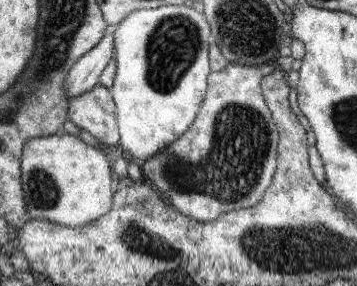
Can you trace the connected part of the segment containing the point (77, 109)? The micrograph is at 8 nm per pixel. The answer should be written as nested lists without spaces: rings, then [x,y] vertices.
[[[96,85],[87,93],[67,99],[67,119],[79,129],[92,135],[100,145],[116,145],[116,141],[119,141],[115,121],[115,105],[108,88]]]

